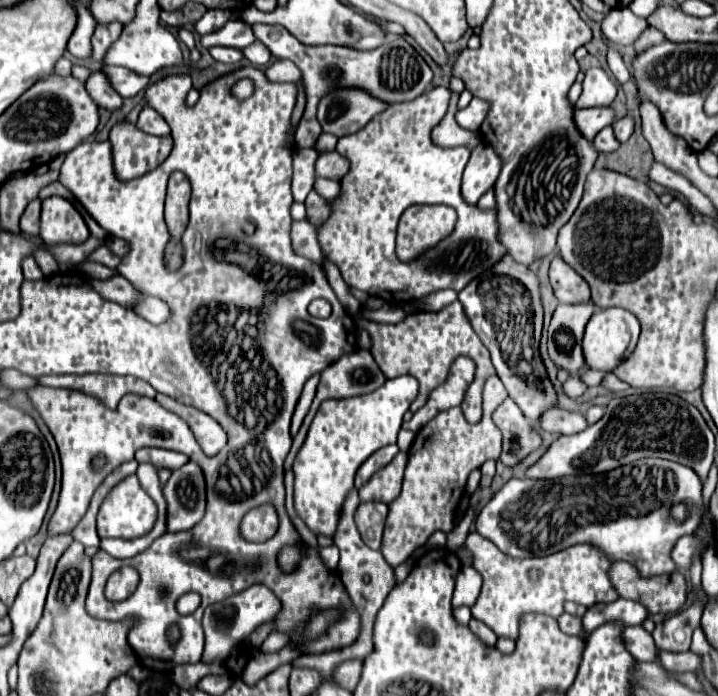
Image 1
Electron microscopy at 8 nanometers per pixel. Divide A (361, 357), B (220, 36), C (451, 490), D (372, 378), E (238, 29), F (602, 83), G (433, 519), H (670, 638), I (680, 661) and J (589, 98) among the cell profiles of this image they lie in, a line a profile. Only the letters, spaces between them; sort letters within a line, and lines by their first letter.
A D
B E
C G
F J
H
I

